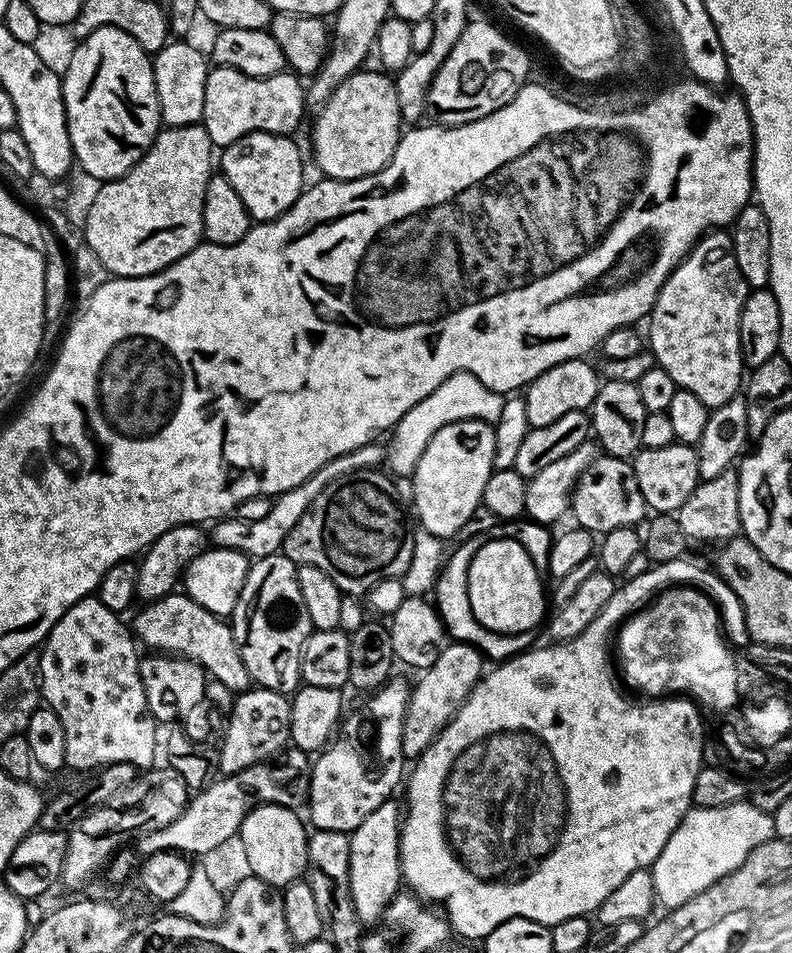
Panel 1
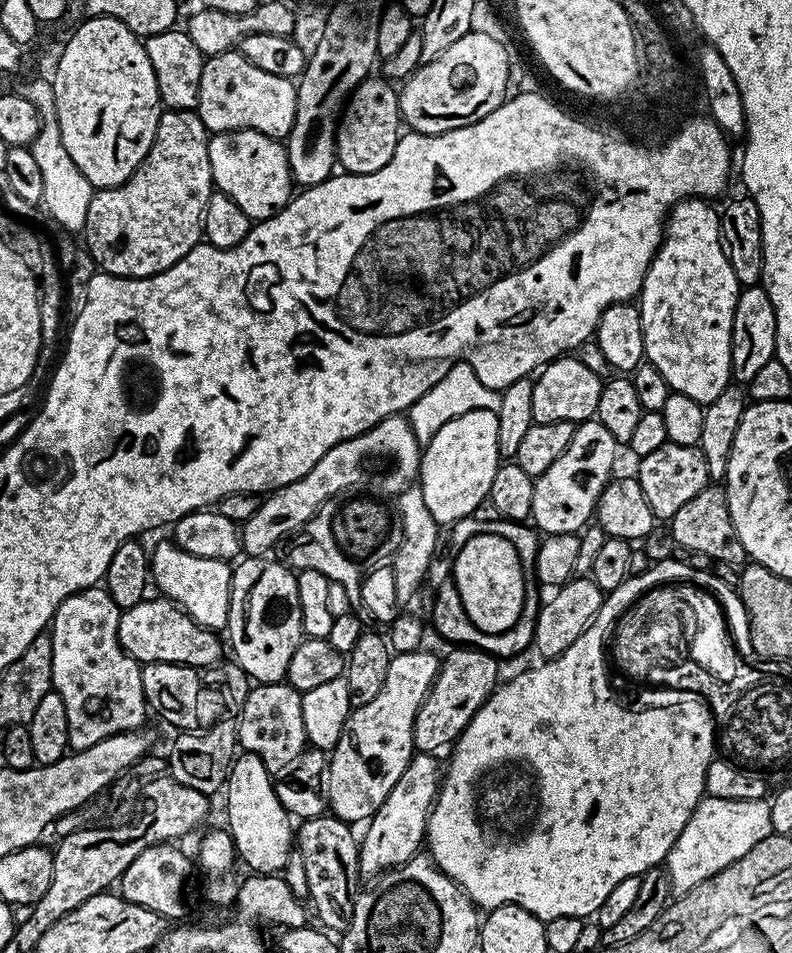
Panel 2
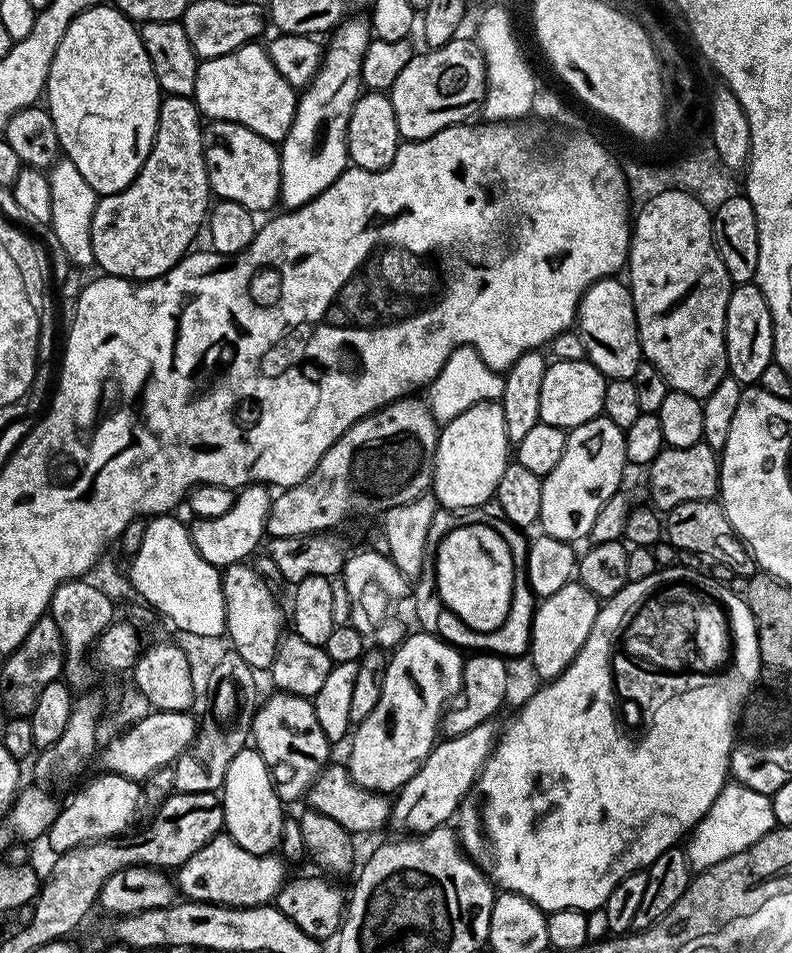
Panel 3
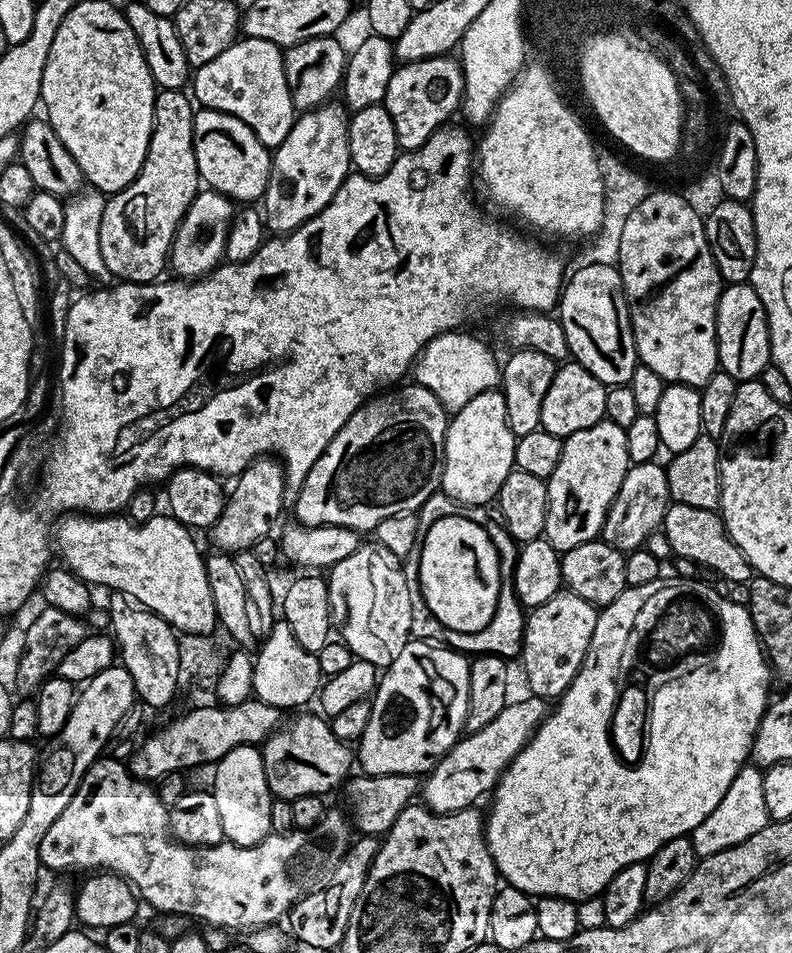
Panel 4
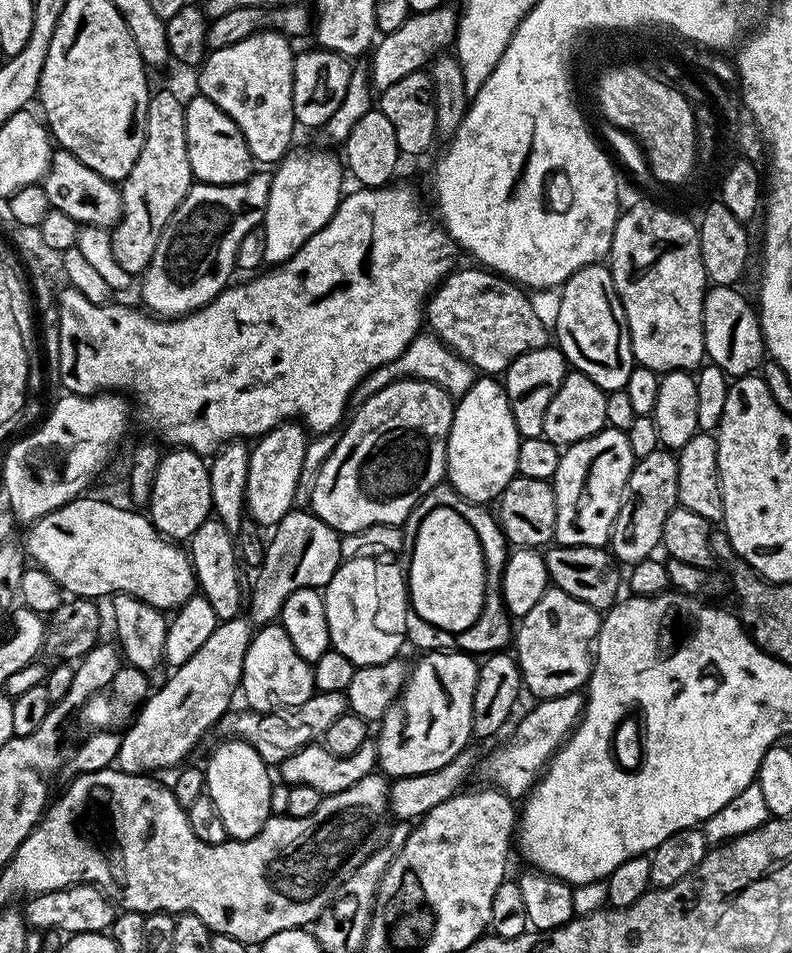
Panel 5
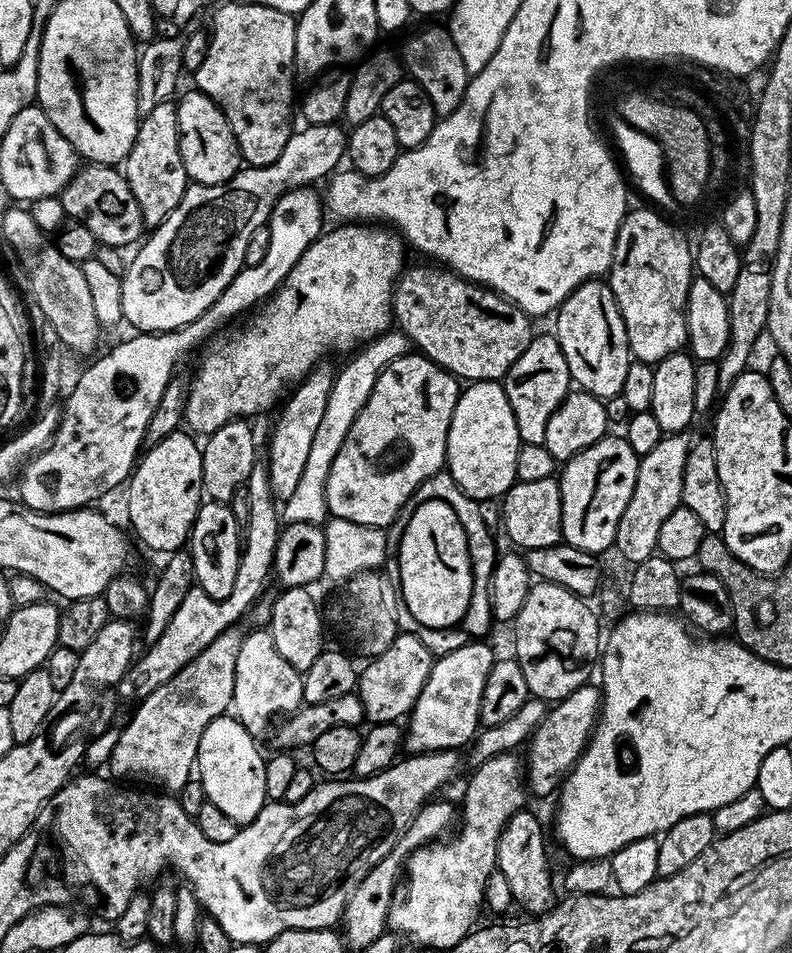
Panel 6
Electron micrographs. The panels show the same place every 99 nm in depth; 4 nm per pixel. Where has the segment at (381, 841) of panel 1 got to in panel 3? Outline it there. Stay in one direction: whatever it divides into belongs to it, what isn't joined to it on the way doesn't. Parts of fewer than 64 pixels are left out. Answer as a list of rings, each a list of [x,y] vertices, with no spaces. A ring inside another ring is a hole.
[[[495,719],[487,720],[474,726],[474,730],[466,730],[466,734],[441,739],[424,759],[414,778],[410,778],[410,782],[406,782],[395,793],[391,801],[391,827],[401,828],[404,834],[419,834],[447,825],[455,817],[477,773],[492,753],[492,745],[496,743],[498,735],[496,723]]]

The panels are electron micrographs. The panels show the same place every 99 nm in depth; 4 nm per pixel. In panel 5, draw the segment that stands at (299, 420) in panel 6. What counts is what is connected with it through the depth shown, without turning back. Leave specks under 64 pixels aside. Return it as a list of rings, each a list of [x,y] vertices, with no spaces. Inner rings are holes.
[[[285,422],[265,432],[251,445],[248,485],[245,488],[246,512],[257,520],[257,525],[275,526],[294,508],[295,491],[298,490],[299,474],[309,441],[310,436],[303,423]]]

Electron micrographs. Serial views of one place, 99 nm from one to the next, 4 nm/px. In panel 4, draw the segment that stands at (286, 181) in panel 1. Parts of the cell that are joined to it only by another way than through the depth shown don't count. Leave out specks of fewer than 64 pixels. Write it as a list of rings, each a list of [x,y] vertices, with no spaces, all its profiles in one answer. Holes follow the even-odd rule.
[[[201,107],[194,115],[194,158],[198,162],[200,179],[211,191],[220,192],[233,202],[256,202],[268,188],[274,167],[273,153],[238,118],[213,108]]]

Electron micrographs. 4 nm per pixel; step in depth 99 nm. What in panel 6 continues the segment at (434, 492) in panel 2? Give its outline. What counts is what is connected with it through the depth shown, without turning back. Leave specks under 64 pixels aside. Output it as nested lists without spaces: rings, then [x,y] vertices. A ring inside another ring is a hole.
[[[494,380],[469,383],[454,406],[448,431],[446,468],[458,487],[479,502],[503,497],[517,481],[516,459],[521,443],[503,383]]]

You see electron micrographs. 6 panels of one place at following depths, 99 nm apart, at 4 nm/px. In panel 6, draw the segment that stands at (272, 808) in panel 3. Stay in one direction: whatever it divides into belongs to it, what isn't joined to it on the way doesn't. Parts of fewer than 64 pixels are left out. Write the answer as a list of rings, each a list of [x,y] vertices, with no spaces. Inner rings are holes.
[[[225,714],[206,726],[198,745],[195,767],[204,787],[207,803],[218,806],[218,810],[222,810],[222,814],[226,814],[226,818],[230,818],[238,826],[254,822],[254,818],[258,818],[265,804],[269,803],[266,792],[266,756],[260,753],[260,748],[256,744],[259,743],[241,726],[235,715]]]

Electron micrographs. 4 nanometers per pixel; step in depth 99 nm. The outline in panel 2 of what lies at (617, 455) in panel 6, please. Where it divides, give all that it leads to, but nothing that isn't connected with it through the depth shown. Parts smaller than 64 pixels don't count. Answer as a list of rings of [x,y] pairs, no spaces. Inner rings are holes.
[[[593,418],[577,424],[574,438],[570,438],[570,446],[562,450],[562,458],[558,458],[550,470],[535,477],[531,523],[549,536],[579,533],[595,517],[596,503],[600,501],[602,490],[613,479],[616,451],[618,445],[614,434],[610,434],[600,420]]]

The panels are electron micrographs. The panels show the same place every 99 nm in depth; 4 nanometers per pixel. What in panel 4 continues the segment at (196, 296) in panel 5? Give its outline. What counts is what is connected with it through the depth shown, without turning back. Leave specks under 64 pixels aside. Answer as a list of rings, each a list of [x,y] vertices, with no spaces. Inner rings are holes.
[[[211,190],[197,192],[172,239],[170,268],[176,271],[173,273],[177,277],[185,281],[195,280],[207,276],[209,272],[220,267],[224,260],[226,238],[233,215],[234,204],[227,196]]]

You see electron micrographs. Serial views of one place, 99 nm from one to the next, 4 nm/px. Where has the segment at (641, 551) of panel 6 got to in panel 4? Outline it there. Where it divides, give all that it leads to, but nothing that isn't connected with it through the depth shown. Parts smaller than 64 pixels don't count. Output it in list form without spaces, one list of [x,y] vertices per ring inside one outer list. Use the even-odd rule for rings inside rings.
[[[651,460],[632,464],[622,478],[622,486],[606,514],[602,539],[625,554],[633,552],[636,548],[645,547],[650,534],[661,531],[671,500],[668,470],[663,463]]]

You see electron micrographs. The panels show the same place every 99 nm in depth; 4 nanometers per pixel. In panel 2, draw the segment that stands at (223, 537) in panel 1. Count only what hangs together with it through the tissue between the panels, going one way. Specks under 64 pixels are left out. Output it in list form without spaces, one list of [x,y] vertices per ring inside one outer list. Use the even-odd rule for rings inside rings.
[[[397,414],[378,422],[378,426],[368,432],[344,440],[326,454],[322,454],[314,470],[310,470],[310,474],[306,474],[301,480],[290,482],[265,495],[260,509],[246,522],[246,531],[242,536],[243,547],[248,550],[259,549],[256,547],[260,544],[260,536],[268,544],[279,545],[312,520],[324,503],[339,497],[343,488],[360,490],[363,489],[360,488],[363,484],[368,484],[367,491],[373,497],[398,497],[408,487],[417,483],[421,455],[422,445],[418,442],[407,415]]]

